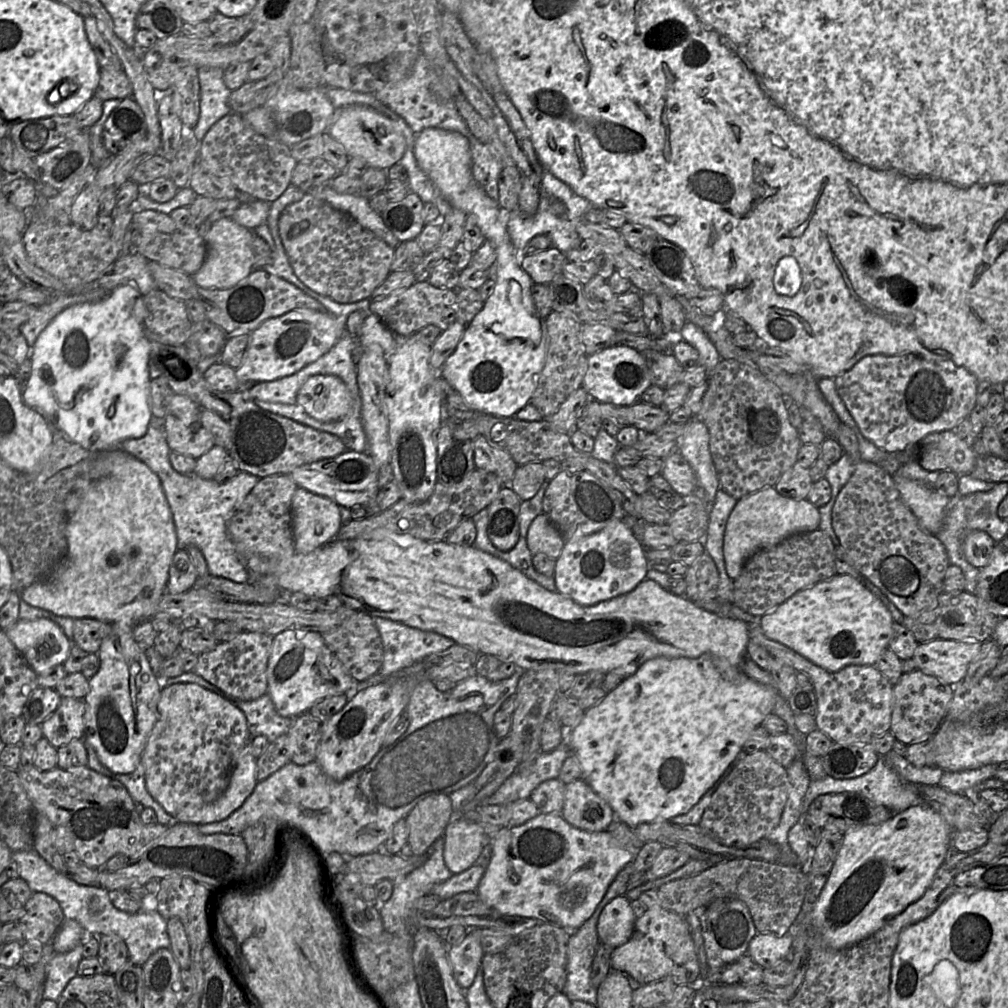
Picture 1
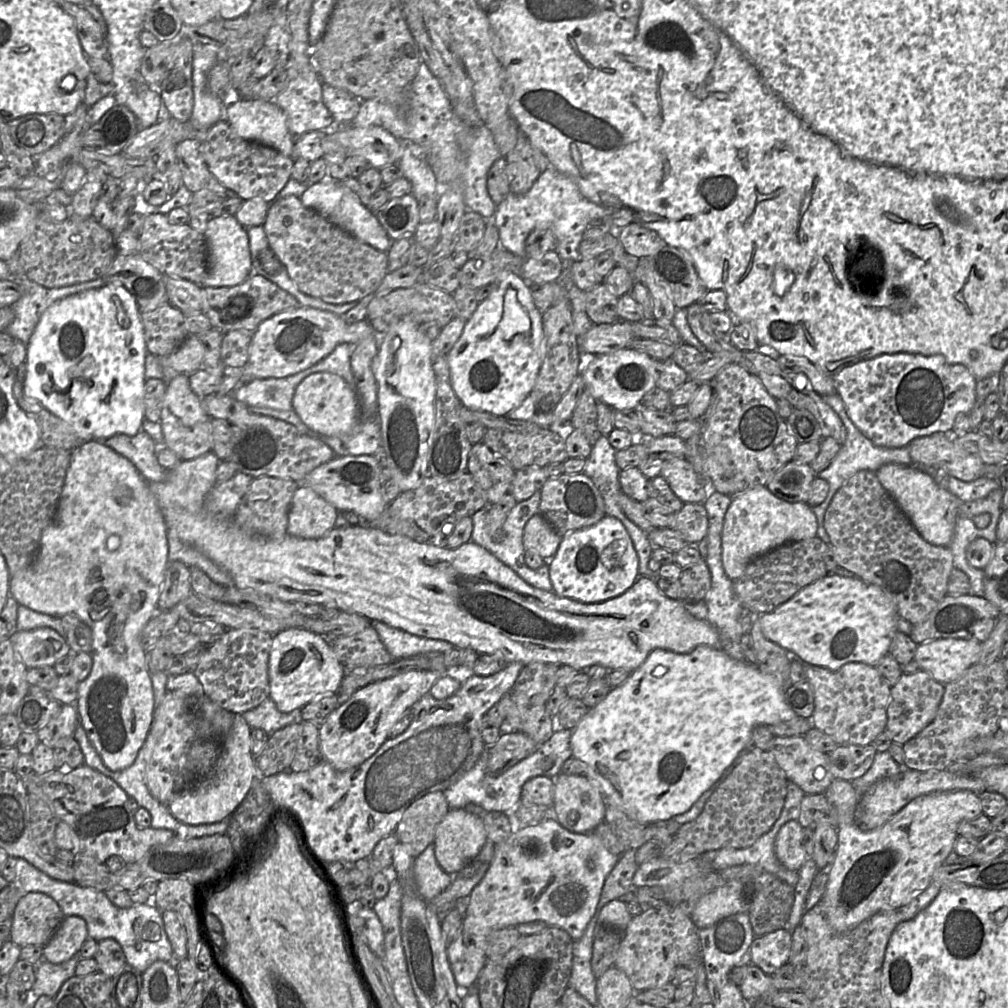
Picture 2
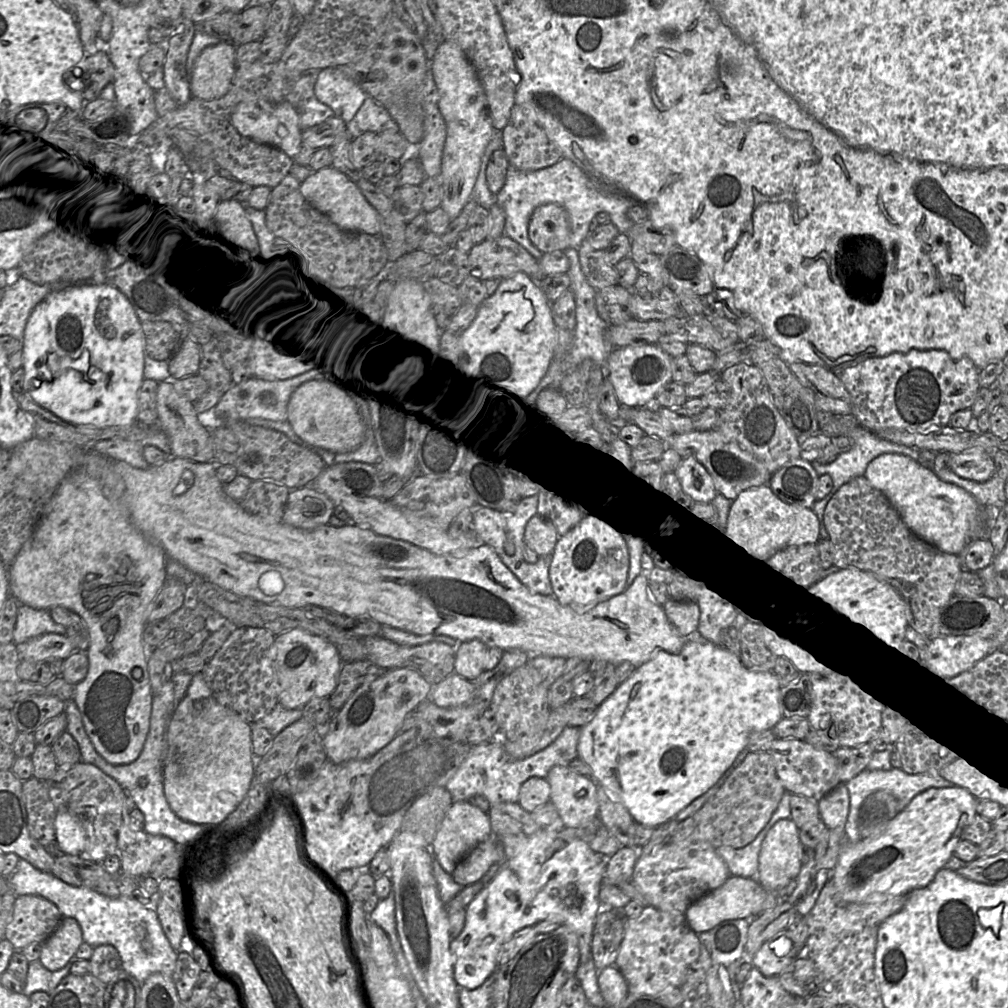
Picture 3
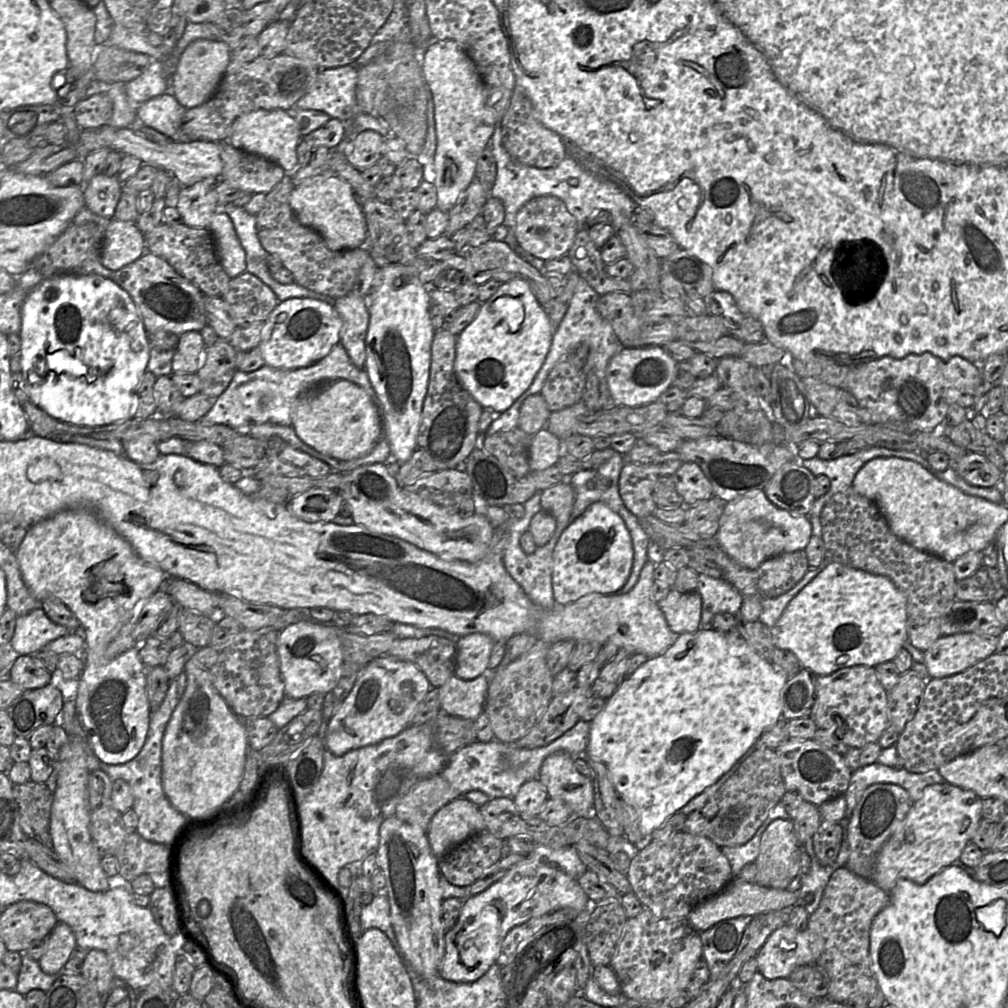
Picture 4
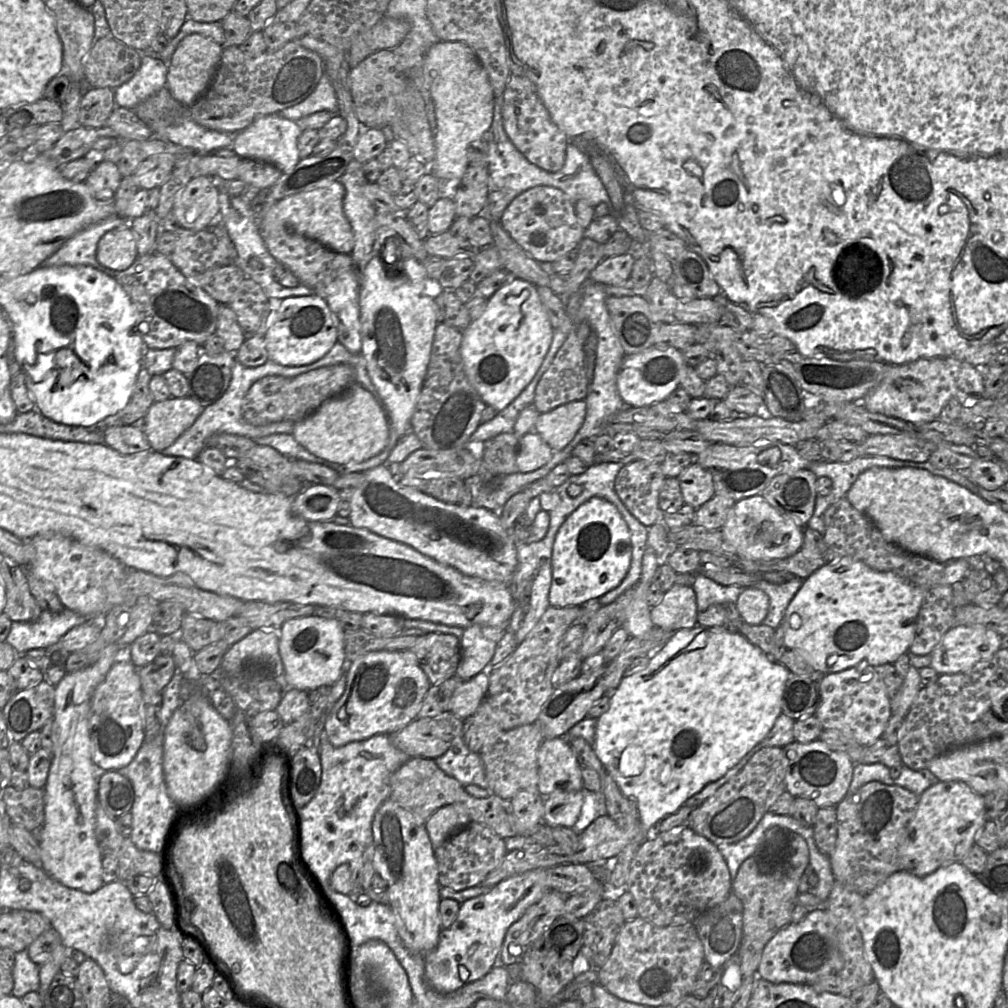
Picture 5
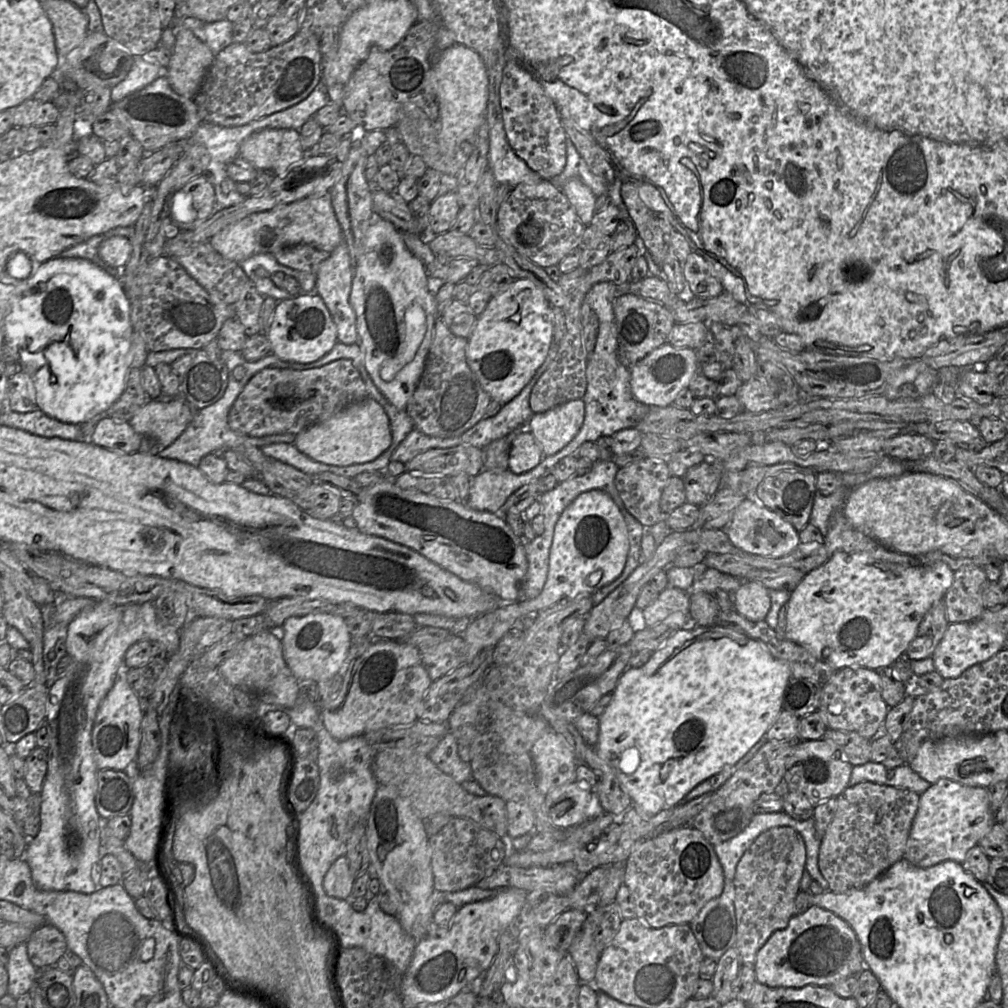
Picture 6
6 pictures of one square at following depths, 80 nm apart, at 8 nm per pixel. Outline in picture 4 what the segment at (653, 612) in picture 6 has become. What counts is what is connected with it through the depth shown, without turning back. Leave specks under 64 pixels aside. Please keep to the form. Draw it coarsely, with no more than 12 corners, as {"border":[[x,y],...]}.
{"border":[[673,588],[658,605],[675,634],[701,628],[698,592]]}

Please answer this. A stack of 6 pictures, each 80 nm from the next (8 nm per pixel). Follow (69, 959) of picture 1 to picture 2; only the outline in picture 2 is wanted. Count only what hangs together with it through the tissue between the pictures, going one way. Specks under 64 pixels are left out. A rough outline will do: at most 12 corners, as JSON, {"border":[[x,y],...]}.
{"border":[[81,960],[36,965],[30,999],[55,997]]}

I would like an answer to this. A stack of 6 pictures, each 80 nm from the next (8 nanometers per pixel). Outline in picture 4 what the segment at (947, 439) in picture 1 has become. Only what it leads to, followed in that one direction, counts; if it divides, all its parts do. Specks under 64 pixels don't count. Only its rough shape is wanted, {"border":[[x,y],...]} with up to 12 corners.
{"border":[[968,452],[951,466],[977,487],[999,485],[1003,471]]}

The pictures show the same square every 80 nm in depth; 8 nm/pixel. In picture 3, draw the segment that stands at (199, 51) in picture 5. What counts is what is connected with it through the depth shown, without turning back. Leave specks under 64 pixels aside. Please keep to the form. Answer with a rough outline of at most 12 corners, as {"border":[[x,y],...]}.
{"border":[[209,45],[190,74],[190,98],[230,89],[235,45]]}

